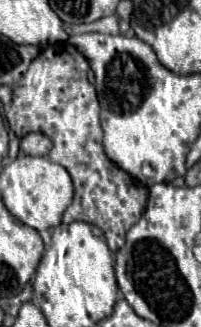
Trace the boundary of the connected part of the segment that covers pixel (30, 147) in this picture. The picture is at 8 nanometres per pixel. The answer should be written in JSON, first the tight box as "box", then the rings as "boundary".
{"box":[20,133,52,155],"boundary":[[[30,133],[20,139],[20,149],[26,155],[48,155],[52,149],[52,141],[44,133]]]}

